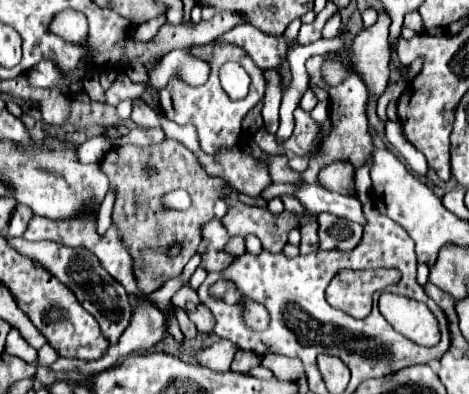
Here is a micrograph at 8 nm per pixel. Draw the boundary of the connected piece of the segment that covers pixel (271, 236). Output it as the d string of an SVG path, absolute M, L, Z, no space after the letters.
M225 197L225 203L229 205L227 215L221 219L223 227L231 237L235 235L247 235L253 233L261 239L263 247L281 253L283 245L287 243L287 235L291 229L299 227L301 217L291 211L281 211L279 215L273 215L269 209L255 209L233 197Z

